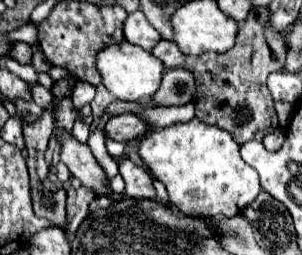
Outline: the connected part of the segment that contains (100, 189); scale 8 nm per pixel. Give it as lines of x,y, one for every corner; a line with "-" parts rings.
59,131
57,137
63,137
61,161
67,165
71,175
77,177
83,187
93,189
95,195
109,195
111,187
107,183
107,175
103,167
97,163
97,159
93,157
89,145
79,143
67,131

